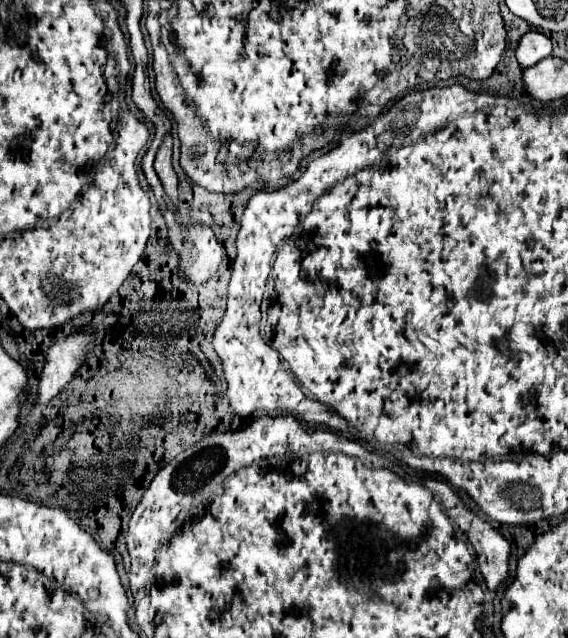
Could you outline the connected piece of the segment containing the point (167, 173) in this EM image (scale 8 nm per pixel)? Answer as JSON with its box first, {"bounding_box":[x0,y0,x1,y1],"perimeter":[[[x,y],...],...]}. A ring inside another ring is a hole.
{"bounding_box":[155,135,179,205],"perimeter":[[[171,135],[163,141],[163,145],[161,145],[159,153],[157,153],[157,159],[155,159],[155,171],[157,171],[159,179],[161,179],[167,195],[171,197],[173,205],[177,205],[179,195],[177,195],[177,175],[175,175],[175,171],[171,167],[171,141],[173,141]]]}

